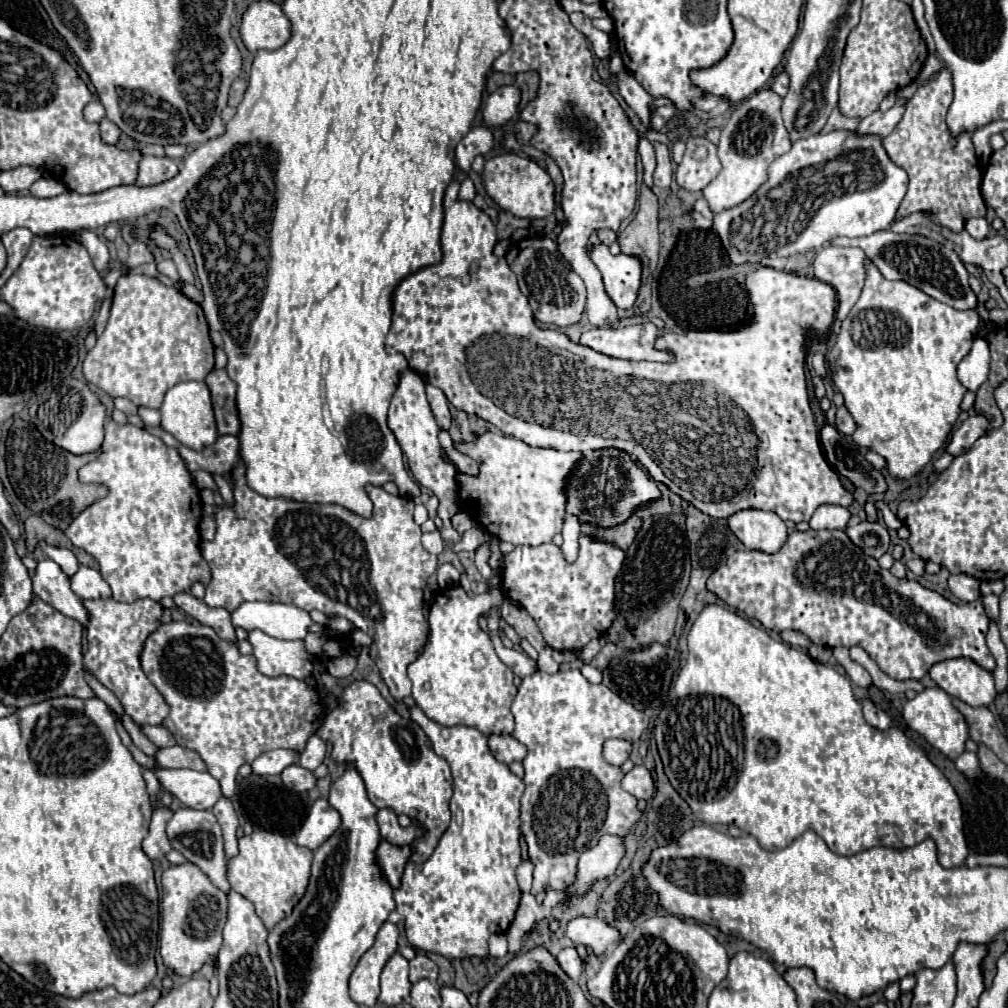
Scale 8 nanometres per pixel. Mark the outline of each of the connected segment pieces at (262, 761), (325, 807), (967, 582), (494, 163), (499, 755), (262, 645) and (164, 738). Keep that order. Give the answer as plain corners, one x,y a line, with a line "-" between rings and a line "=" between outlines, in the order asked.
271,750
261,754
251,762
253,774
259,776
271,776
271,774
281,774
287,766
291,766
297,760
297,752
293,750
=
319,798
309,808
307,820
303,822
297,834
297,844
315,850
339,828
339,824
341,824
339,812
325,798
=
957,574
957,576
949,576
949,590
955,598
963,600
963,602
973,602
979,598
979,580
971,578
967,574
=
507,152
501,156
493,156
485,162
483,184
487,194
503,208
509,210
517,218
537,220
547,218
555,212
555,186
545,168
541,168
535,160
527,156
519,156
515,152
=
491,734
489,736
489,748
491,748
493,756
499,762
505,762
505,764
521,762
525,758
525,754
527,754
527,748
521,742
517,742
513,736
=
249,632
249,644
257,658
259,672
267,676
293,676
305,680
313,672
311,654
301,640
275,640
265,632
=
143,726
141,732
159,748
167,748
167,746
175,746
175,738
171,736
171,732
163,726

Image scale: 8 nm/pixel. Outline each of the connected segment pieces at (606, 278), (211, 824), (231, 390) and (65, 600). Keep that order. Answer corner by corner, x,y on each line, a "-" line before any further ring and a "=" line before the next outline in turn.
605,244
591,250
591,260
599,268
605,292
615,302
615,306
623,310
633,308
641,286
641,270
643,270
641,260
637,256
627,254
613,256
=
179,808
173,818
167,822
167,836
169,842
175,850
179,850
189,862
193,862
195,866
199,866
209,878
211,882
223,890
225,894
229,894
231,886
225,878
225,850
223,850
223,838
221,838
221,828
219,822
215,820
211,810
193,810
193,808
=
211,370
205,378
211,393
213,410
215,410
215,422
217,422
217,432
221,436
233,434
237,436
241,430
239,422
239,412
235,404
235,390
237,384
227,376
227,370
=
45,558
37,562
33,576
33,592
65,616
87,624
87,610
81,604
81,598
69,588
69,578
53,560

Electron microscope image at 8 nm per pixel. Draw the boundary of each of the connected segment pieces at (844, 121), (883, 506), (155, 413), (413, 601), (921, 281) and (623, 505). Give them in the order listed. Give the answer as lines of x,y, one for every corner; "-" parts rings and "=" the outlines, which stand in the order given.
839,106
833,108
829,120
827,120
827,126
825,126
825,132
829,130
855,130
859,126
859,118
849,118
849,116
843,116
839,112
=
877,502
875,506
881,510
883,520
888,529
898,531
901,528
903,522
897,518
897,515
890,510
889,506
885,502
=
139,408
139,416
145,424
149,426
161,426
161,416
159,410
151,410
151,408
=
241,458
237,462
237,466
231,470
231,484
233,484
233,498
235,498
233,506
223,504
215,510
215,524
217,524
215,526
215,538
211,542
201,542
201,556
207,560
207,564
211,568
211,580
207,584
205,604
211,606
211,608
221,606
221,608
227,608
229,612
235,612
235,608
239,608
239,604
243,604
243,602
255,602
255,600
259,600
259,602
283,602
283,604
295,604
297,608
303,608
305,612
311,612
311,610
317,608
325,616
347,618
355,628
369,634
369,638
371,638
369,656
375,660
377,668
381,670
381,676
383,676
385,684
389,686
391,696
397,702
401,698
409,696
411,694
411,680
407,678
407,666
409,666
409,662
413,662
419,656
419,652
421,652
421,648
427,640
427,632
429,632
429,624
423,616
423,588
427,586
427,578
437,570
437,556
431,556
421,546
421,528
413,520
413,500
403,498
403,496
391,496
383,488
367,484
365,492
369,494
369,498
373,502
373,514
371,514
371,518
363,518
363,516
359,516
359,514
355,514
355,512
351,512
343,506
337,506
337,504
309,504
309,502
295,502
295,500
287,500
287,498
265,498
265,496
253,492
247,486
245,464
243,464
=
881,230
881,232
875,232
865,238
838,237
831,240
831,244
861,248
873,260
873,264
881,270
881,274
885,278
905,280
911,286
923,290
931,298
935,298
955,310
969,310
969,308
977,306
977,296
969,288
969,282
967,282
969,274
967,274
963,262
959,260
959,256
953,250
945,248
943,244
939,244
935,240
929,240
919,234
911,236
911,234
895,234
891,230
=
603,448
581,454
583,460
571,468
567,482
567,514
579,516
579,522
593,524
597,528
613,528
627,522
639,508
661,498
661,490
647,476
647,472
627,454
617,448

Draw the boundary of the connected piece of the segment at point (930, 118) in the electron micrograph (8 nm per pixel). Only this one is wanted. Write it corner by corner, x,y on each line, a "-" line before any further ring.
943,70
933,80
921,84
907,104
903,120
883,140
889,158
909,174
909,192
899,208
899,216
925,212
939,226
961,232
971,218
987,214
981,196
981,170
977,164
971,134
953,138
945,124
947,108
953,100
951,72

